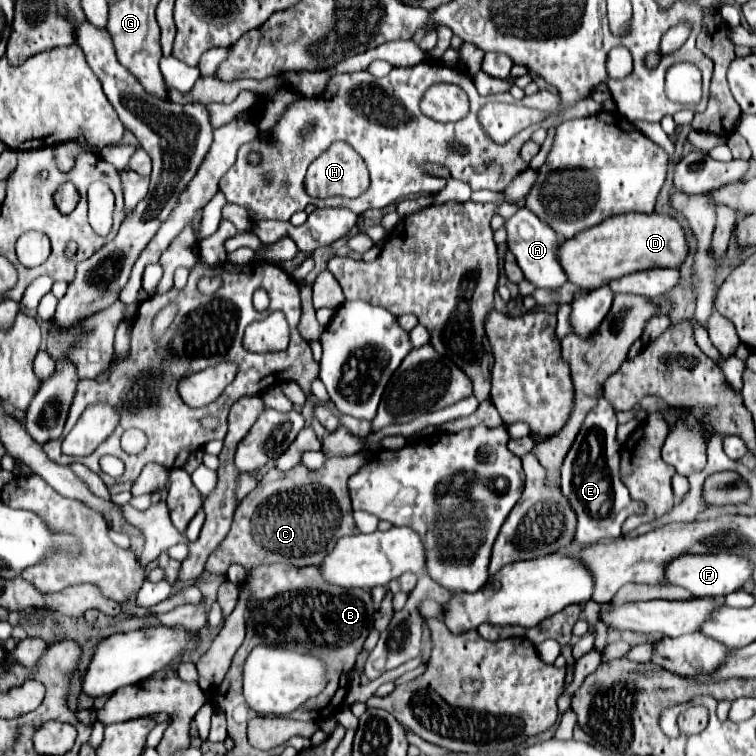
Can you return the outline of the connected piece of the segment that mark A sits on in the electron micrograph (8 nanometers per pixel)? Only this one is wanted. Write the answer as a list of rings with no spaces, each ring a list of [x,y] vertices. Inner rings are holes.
[[[526,207],[518,209],[510,219],[506,219],[504,227],[508,233],[508,249],[514,253],[520,269],[524,271],[526,281],[542,289],[558,289],[562,283],[566,283],[566,273],[558,261],[558,249],[564,243],[564,239],[558,237],[558,233],[554,233]]]

